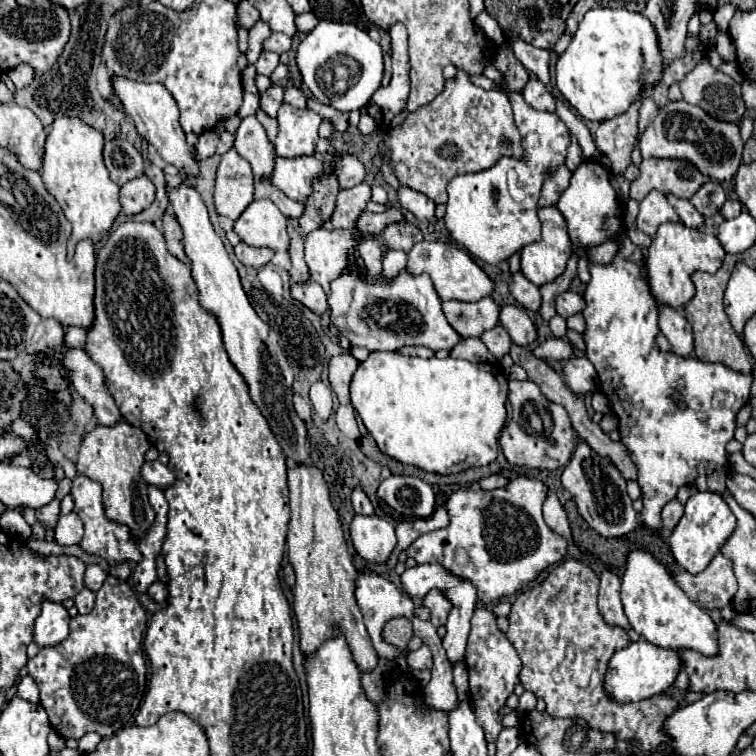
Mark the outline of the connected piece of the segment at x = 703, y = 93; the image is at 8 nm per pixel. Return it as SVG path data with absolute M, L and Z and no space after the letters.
M704 57L680 81L680 89L684 101L702 107L718 119L738 123L746 111L740 95L740 83L716 69L708 57Z

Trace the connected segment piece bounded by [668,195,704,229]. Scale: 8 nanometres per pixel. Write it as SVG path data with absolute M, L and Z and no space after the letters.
M668 195L668 203L676 209L676 213L680 215L680 221L686 225L686 227L692 227L692 229L698 229L704 225L704 215L700 215L696 211L696 207L688 201L688 199L678 199L674 195Z

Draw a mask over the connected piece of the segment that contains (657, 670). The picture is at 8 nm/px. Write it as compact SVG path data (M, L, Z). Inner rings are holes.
M640 639L612 655L608 663L608 671L604 675L604 691L612 699L616 699L616 703L642 701L642 699L664 693L676 681L680 667L682 667L682 661L678 651L668 651Z

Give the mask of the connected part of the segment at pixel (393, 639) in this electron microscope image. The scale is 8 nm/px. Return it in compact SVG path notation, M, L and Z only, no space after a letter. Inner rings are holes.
M394 617L384 625L382 637L386 643L390 643L402 651L412 637L412 623L406 617Z

